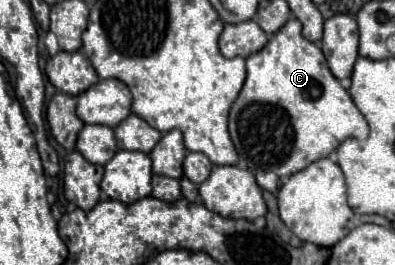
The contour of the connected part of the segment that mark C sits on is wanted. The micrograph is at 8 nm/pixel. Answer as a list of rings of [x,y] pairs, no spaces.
[[[288,19],[288,23],[270,37],[264,49],[252,53],[246,59],[246,69],[248,75],[244,87],[230,109],[230,137],[238,155],[248,161],[250,169],[262,169],[272,171],[278,177],[290,177],[310,163],[328,157],[330,151],[334,151],[344,139],[368,137],[368,123],[364,115],[354,105],[350,93],[330,73],[320,47],[304,39],[298,19]]]

